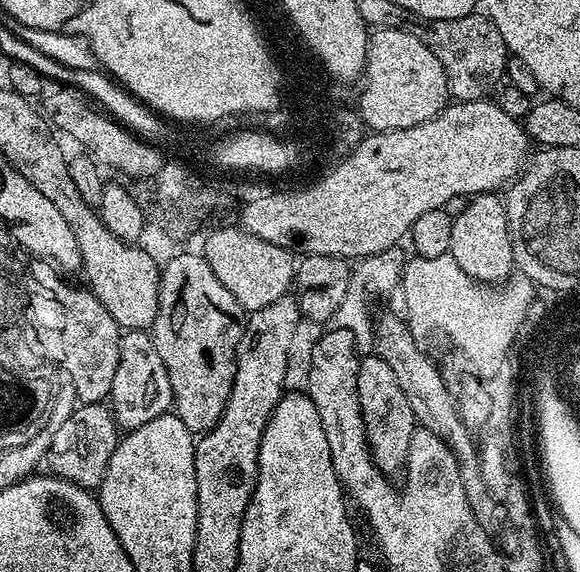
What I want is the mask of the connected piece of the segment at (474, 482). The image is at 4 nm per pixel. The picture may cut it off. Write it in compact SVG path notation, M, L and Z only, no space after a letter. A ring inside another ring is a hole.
M399 312L397 313L388 313L385 315L384 321L377 320L375 322L375 356L386 359L390 371L394 371L394 375L398 379L398 387L402 387L402 392L406 394L406 399L410 402L410 411L414 411L417 426L429 429L434 435L438 435L438 439L442 439L442 443L446 443L446 447L450 447L450 451L454 451L460 464L462 487L466 487L466 495L476 497L474 505L480 503L478 509L482 515L486 515L486 521L497 522L502 517L502 511L496 510L495 501L492 501L489 493L485 492L484 472L479 467L480 462L475 455L475 442L472 442L469 435L466 435L465 428L461 428L461 422L456 420L458 402L452 398L451 391L448 390L443 377L436 370L431 359L423 353L425 350L422 345L412 337L411 331L408 329L408 322Z

